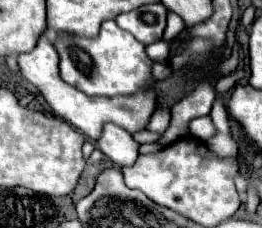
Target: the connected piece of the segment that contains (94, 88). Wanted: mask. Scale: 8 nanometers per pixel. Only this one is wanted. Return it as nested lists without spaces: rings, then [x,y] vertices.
[[[114,20],[102,22],[100,34],[94,38],[56,36],[54,48],[60,56],[62,80],[88,96],[134,94],[138,88],[142,88],[142,84],[152,80],[152,60],[146,56],[144,44],[140,44],[132,34],[120,30]]]

